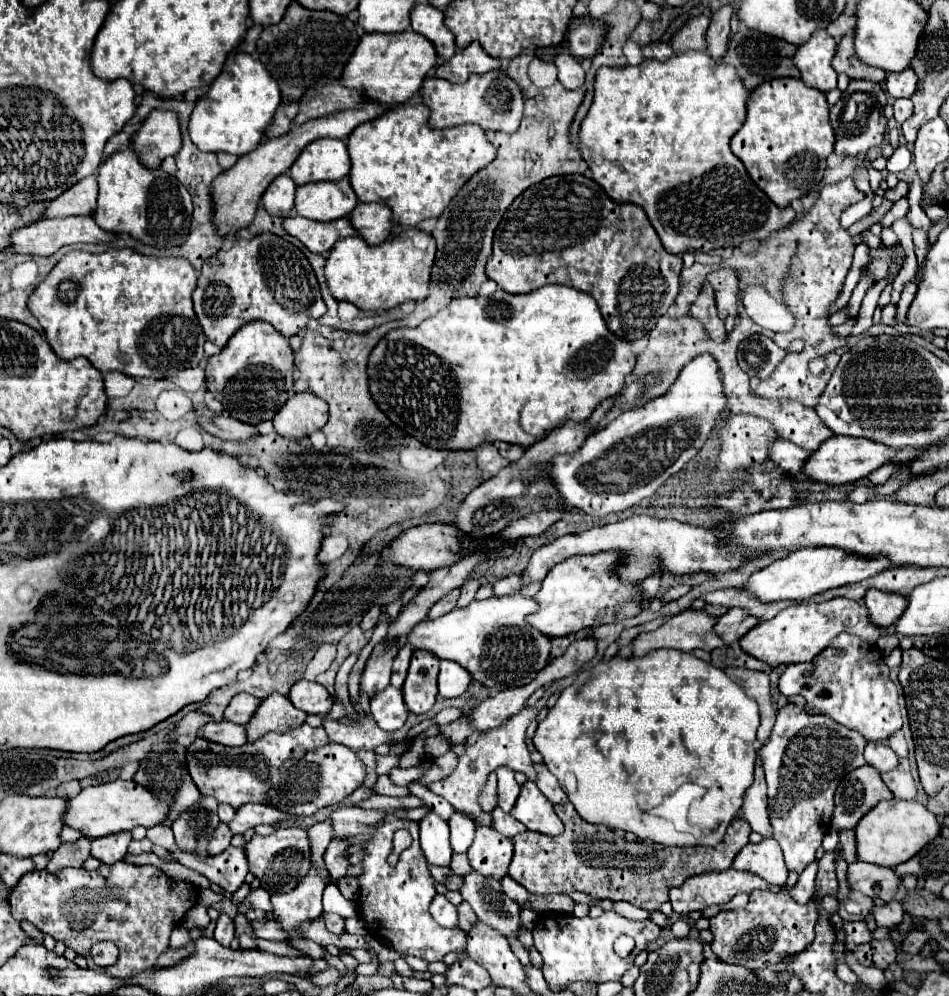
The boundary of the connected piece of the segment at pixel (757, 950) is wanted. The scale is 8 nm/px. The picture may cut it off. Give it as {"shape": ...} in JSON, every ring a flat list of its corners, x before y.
{"shape":[[826,852,822,860,818,860,816,896,804,906,796,904,792,898,788,898,788,894,756,890,750,894,750,902,744,908,718,912,714,918,710,918,710,932,714,934,712,940,714,954,728,964,738,964,746,968,764,968,768,964,778,964,780,960,788,958,794,952,806,950,814,942,814,924,820,912,816,900,820,896,838,892,838,878,834,868,838,856,842,856,842,852]]}

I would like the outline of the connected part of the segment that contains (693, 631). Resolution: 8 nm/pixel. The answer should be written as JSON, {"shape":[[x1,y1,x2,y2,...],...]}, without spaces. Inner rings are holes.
{"shape":[[684,610,672,616,654,632,642,632,632,640,632,656,642,658,658,648,676,648,682,652,692,652,702,648,706,652,722,646,720,638,712,632,716,618,702,610]]}

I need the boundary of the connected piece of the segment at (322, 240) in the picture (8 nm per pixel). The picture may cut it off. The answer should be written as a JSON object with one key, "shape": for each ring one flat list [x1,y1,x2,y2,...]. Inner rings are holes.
{"shape":[[302,216,286,218,284,220,284,230,292,236,296,236,310,252,324,254,328,252,336,240,356,236,356,228,350,224,350,218,338,218,332,222,316,222,316,220,306,220]]}

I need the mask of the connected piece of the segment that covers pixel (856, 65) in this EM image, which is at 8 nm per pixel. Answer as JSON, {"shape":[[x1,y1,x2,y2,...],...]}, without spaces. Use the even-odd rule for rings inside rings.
{"shape":[[852,32,846,34,838,48,836,48,836,56,832,60,832,68,838,74,846,74,850,80,870,80,870,82,882,82,886,78,886,72,880,68,872,68,866,66,864,62,860,62,856,58,856,54,852,52]]}

